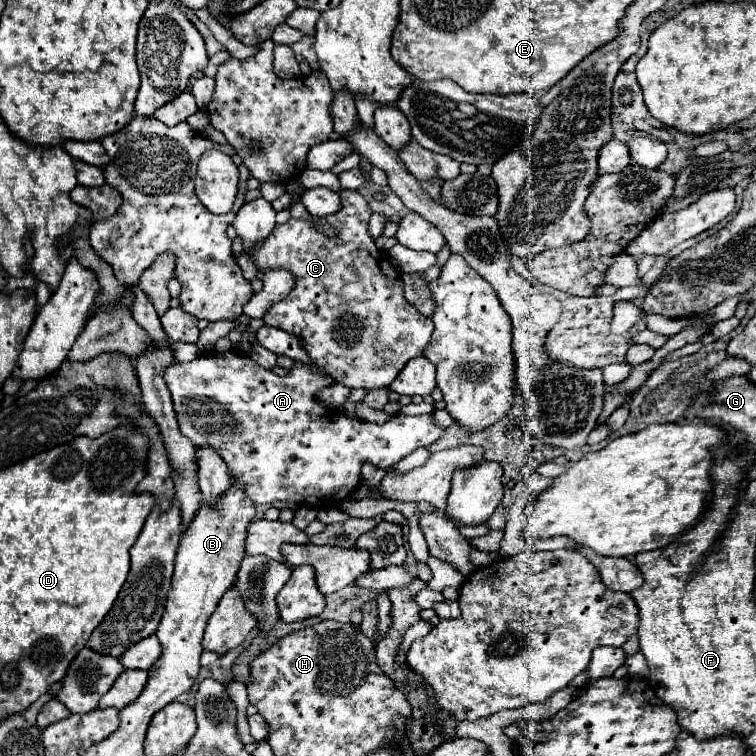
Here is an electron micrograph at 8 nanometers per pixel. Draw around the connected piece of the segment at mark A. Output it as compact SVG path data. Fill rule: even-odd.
M234 349L214 355L200 355L190 363L172 363L164 369L164 381L172 393L174 411L184 437L196 447L212 445L224 457L232 477L244 485L244 493L252 503L290 501L310 505L316 509L338 507L360 485L360 469L364 461L370 461L378 469L388 469L416 447L432 445L442 437L444 427L436 425L434 415L392 415L384 425L348 417L340 411L330 411L318 399L320 389L330 387L334 379L330 375L316 373L310 365L294 361L286 375L274 375L270 369L256 365L248 355Z

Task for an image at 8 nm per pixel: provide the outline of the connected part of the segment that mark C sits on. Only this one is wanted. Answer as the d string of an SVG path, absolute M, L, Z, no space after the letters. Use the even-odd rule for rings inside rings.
M342 189L340 203L340 211L328 217L292 217L286 223L276 225L268 239L252 247L252 259L260 273L272 269L290 269L294 275L294 289L288 293L288 297L268 309L264 323L296 335L302 341L308 357L338 383L344 383L350 389L378 389L380 385L390 385L412 357L424 353L432 337L432 321L406 301L402 275L392 269L386 253L376 247L374 237L368 231L368 219L372 215L368 201L358 191ZM320 223L328 223L336 235L318 231Z

